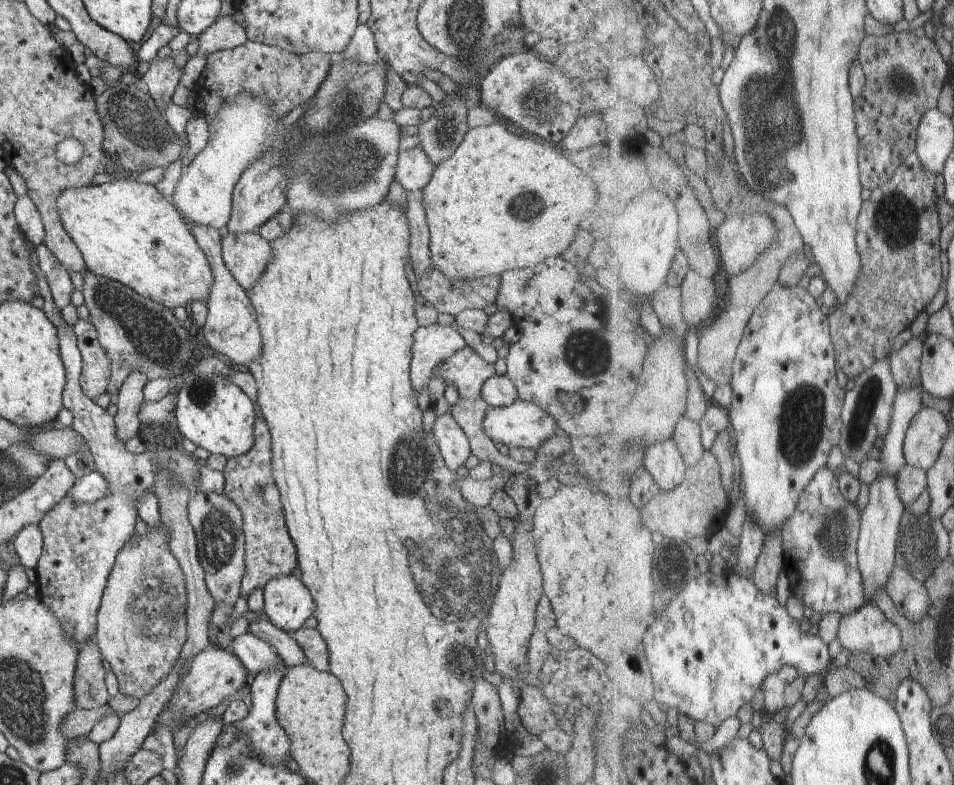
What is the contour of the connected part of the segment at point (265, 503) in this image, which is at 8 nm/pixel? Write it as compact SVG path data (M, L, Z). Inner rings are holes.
M255 416L253 426L254 444L246 454L227 459L223 475L225 476L224 494L240 509L243 514L243 533L245 536L245 573L240 583L240 595L247 597L256 588L264 588L266 583L277 576L294 574L298 568L295 544L289 535L281 498L277 484L271 473L273 452L271 447L271 434L265 418Z

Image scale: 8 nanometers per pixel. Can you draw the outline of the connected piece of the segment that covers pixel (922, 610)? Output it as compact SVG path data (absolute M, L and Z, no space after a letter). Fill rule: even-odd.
M897 565L892 580L889 582L888 591L896 601L899 612L905 617L911 618L912 622L923 623L929 617L933 605L932 592L927 583L919 581L906 568Z

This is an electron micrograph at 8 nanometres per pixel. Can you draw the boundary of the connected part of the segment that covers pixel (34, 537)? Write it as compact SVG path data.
M25 526L15 534L12 543L21 566L35 569L43 551L43 534L39 526Z

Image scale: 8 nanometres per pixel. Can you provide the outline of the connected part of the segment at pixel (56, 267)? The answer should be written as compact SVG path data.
M43 242L34 247L34 250L38 259L37 264L48 282L52 300L61 310L70 305L70 296L74 291L69 272Z

